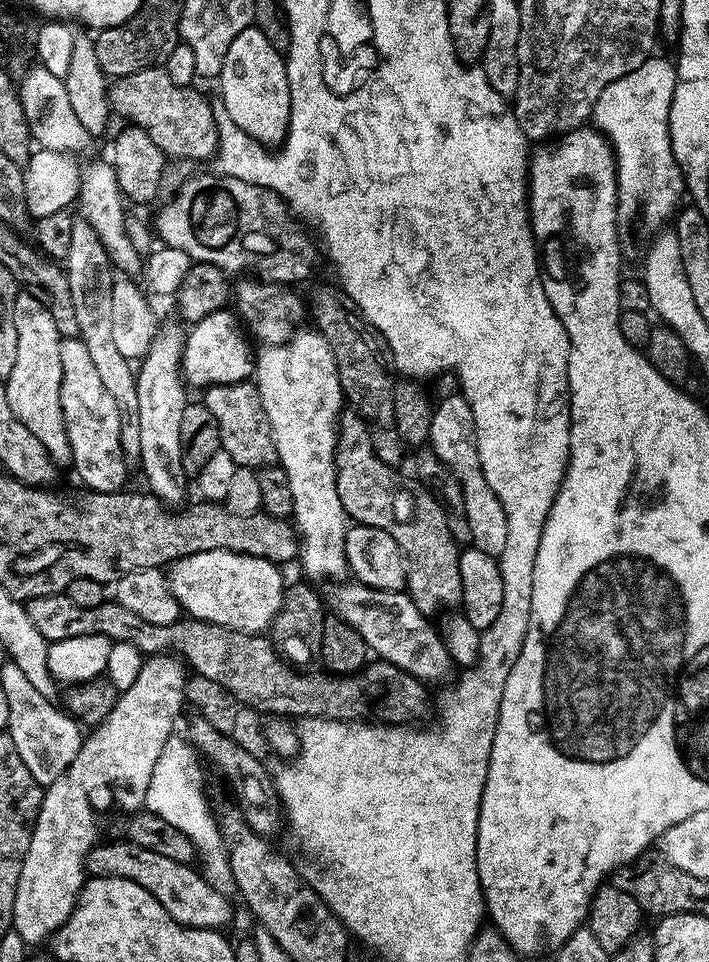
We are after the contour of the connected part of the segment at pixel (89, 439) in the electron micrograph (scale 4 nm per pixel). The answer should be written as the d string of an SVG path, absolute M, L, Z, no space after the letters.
M61 339L60 358L62 362L62 386L60 397L62 398L62 414L66 422L66 434L70 438L70 450L72 458L71 467L76 467L80 480L85 489L94 492L118 492L125 487L128 480L129 461L124 455L124 447L120 441L120 415L118 406L114 406L114 398L110 398L110 390L102 386L102 378L98 370L94 370L94 362L86 346L77 339Z

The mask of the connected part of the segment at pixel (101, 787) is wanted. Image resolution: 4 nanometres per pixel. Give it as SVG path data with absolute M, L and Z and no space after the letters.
M153 653L145 657L142 669L138 672L138 679L130 686L129 690L119 693L116 698L116 707L122 713L125 712L124 720L116 720L118 718L116 712L106 714L106 718L101 724L95 725L91 729L92 732L83 737L78 754L74 758L74 762L70 762L70 766L58 778L54 778L52 784L44 788L44 797L42 798L42 806L38 810L38 818L36 825L32 827L32 837L30 838L30 850L26 850L26 858L22 862L22 874L18 878L18 890L14 894L14 914L12 915L12 928L20 935L20 940L24 944L40 944L51 941L53 934L62 927L63 924L70 918L70 914L74 910L77 898L80 897L80 891L84 889L86 879L86 869L84 860L88 857L89 852L96 847L101 839L100 828L96 825L96 808L100 812L104 812L116 800L116 792L112 789L112 784L120 784L120 800L124 804L139 805L142 800L142 794L148 789L150 782L150 774L154 772L154 762L158 762L158 754L162 754L162 746L166 744L168 739L173 736L174 728L172 723L175 722L182 706L185 705L184 688L187 684L188 670L185 663L179 657L169 653Z

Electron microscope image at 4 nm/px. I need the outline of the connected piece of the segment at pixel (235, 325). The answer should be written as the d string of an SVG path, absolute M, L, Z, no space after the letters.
M221 310L214 314L206 314L206 318L187 329L184 357L180 359L183 379L191 387L193 384L197 390L210 388L214 384L245 383L254 372L254 351L252 352L248 342L250 343L249 337L235 311Z

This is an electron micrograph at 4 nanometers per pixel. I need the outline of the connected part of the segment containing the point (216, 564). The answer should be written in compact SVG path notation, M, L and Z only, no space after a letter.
M215 548L182 557L167 569L166 575L174 598L191 619L205 620L208 624L221 624L222 627L232 628L236 632L260 634L271 629L272 620L284 601L286 579L284 580L280 571L273 560Z

